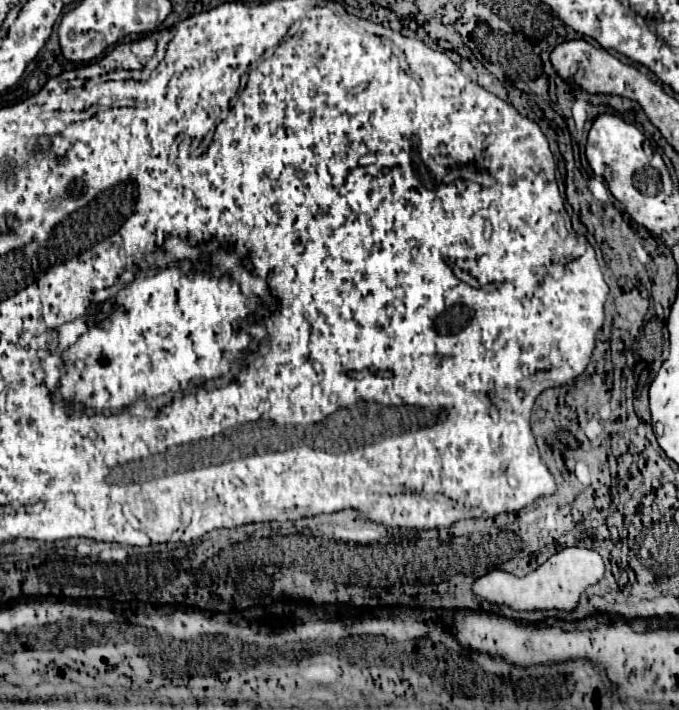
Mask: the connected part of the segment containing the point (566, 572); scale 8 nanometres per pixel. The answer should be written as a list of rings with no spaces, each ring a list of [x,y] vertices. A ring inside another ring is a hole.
[[[565,548],[559,554],[551,556],[531,574],[517,578],[503,570],[493,570],[473,582],[473,592],[489,602],[505,604],[513,610],[575,610],[581,594],[597,584],[605,574],[605,564],[595,550],[589,548]]]

